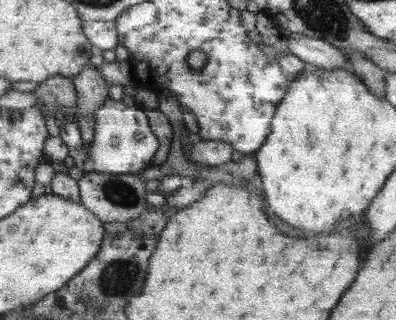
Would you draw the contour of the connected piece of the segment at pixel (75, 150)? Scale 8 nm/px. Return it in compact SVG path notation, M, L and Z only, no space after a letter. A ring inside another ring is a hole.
M107 98L107 104L94 113L96 115L96 134L88 146L86 146L86 141L82 138L78 124L78 109L79 107L75 107L70 110L70 113L68 113L68 122L59 127L59 135L69 146L70 156L75 161L75 167L79 169L82 174L86 172L139 174L143 172L145 168L149 168L153 165L153 161L160 150L160 141L151 127L150 118L145 108L140 108L137 105L125 105L123 101L117 102Z

